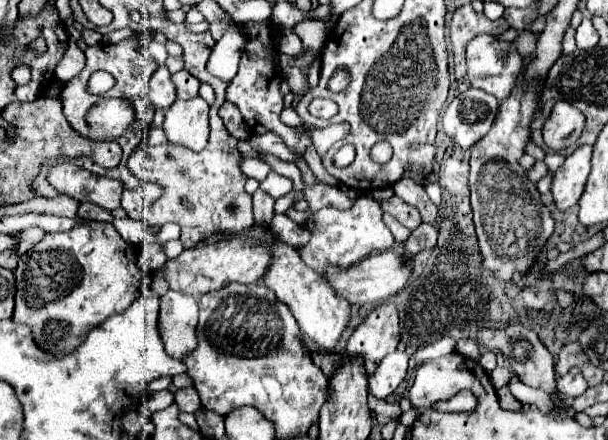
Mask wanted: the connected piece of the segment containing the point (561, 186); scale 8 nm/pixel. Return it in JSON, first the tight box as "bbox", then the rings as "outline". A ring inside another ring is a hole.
{"bbox":[552,145,592,211],"outline":[[[582,145],[572,155],[568,155],[564,165],[554,173],[552,195],[560,211],[566,211],[578,203],[586,187],[586,179],[590,175],[590,159],[592,159],[592,147]]]}

